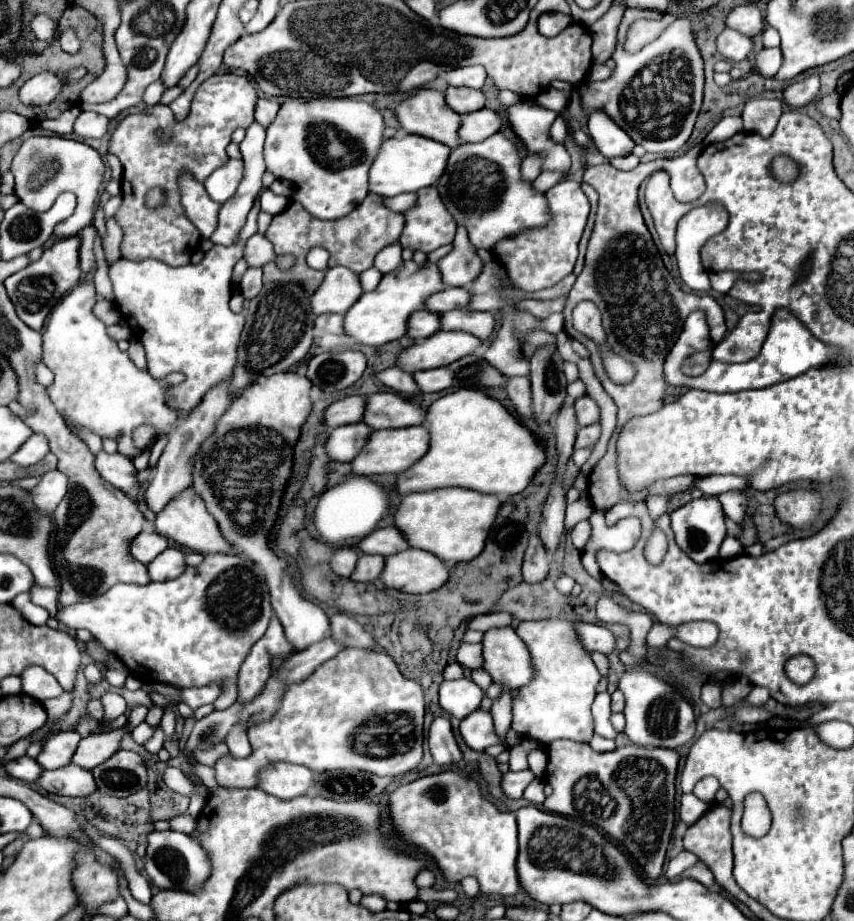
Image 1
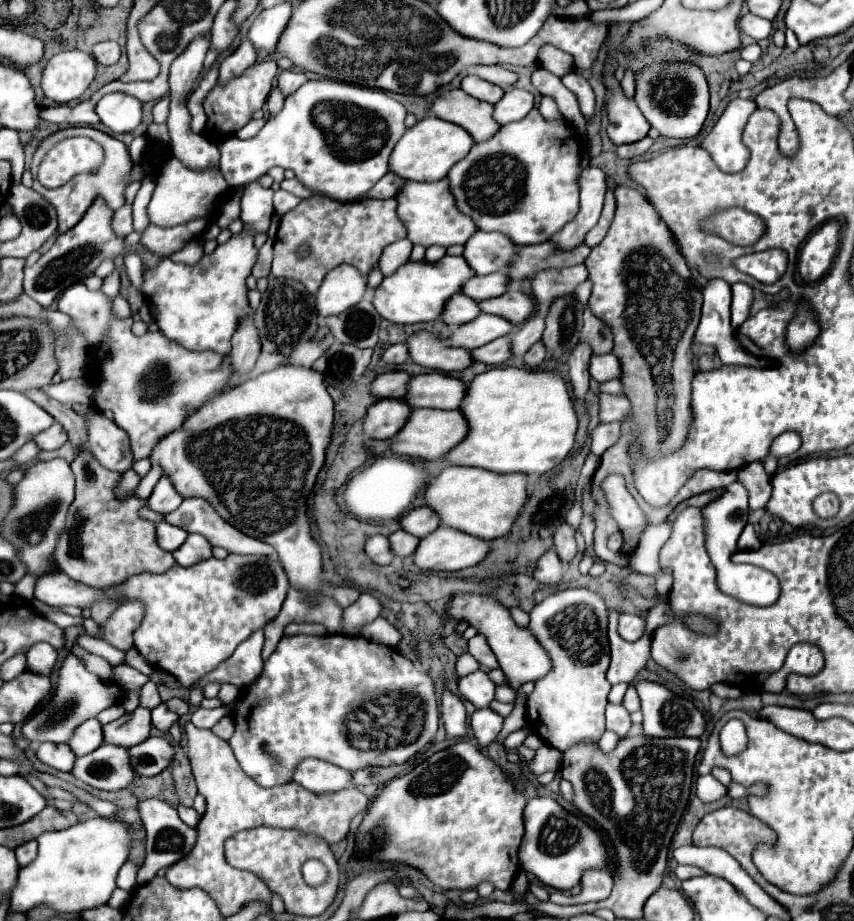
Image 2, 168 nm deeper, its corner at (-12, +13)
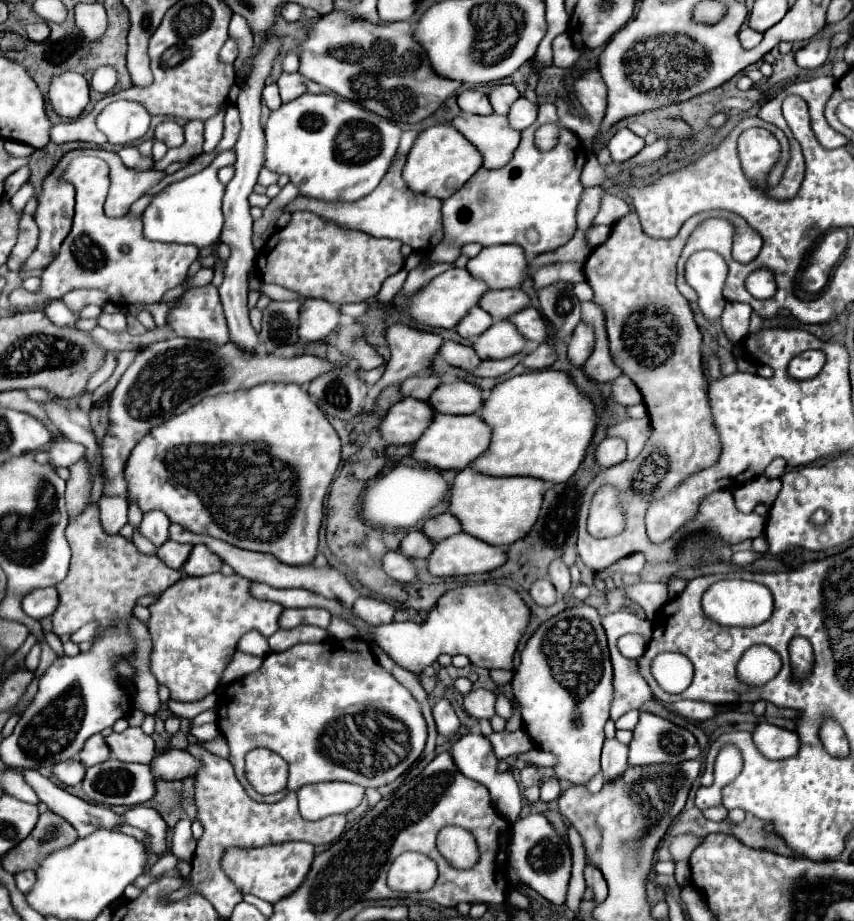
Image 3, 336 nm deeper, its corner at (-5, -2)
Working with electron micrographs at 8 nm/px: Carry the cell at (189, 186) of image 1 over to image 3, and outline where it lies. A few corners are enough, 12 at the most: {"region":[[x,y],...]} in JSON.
{"region":[[176,121],[156,127],[156,139],[166,147],[184,143],[184,129]]}

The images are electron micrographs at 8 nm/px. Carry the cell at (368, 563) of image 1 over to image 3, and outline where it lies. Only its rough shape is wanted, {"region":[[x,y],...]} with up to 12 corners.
{"region":[[410,531],[400,551],[410,559],[426,559],[436,541],[422,531]]}

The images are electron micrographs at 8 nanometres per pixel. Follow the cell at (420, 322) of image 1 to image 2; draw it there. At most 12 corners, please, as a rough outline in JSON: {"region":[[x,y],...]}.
{"region":[[451,296],[441,312],[449,326],[471,322],[479,316],[477,302]]}

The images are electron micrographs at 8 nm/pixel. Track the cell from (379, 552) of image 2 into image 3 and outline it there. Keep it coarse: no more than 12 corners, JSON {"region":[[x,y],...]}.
{"region":[[402,551],[384,555],[384,571],[396,581],[418,579],[412,559]]}

